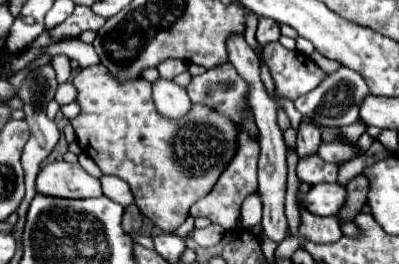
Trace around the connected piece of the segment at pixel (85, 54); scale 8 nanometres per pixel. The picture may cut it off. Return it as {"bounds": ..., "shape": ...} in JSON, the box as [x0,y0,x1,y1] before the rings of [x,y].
{"bounds":[46,39,100,67],"shape":[[[80,39],[60,41],[60,43],[52,45],[52,47],[48,47],[46,55],[66,55],[70,59],[76,59],[80,63],[80,67],[92,67],[92,65],[98,65],[100,63],[94,47],[82,43]]]}

